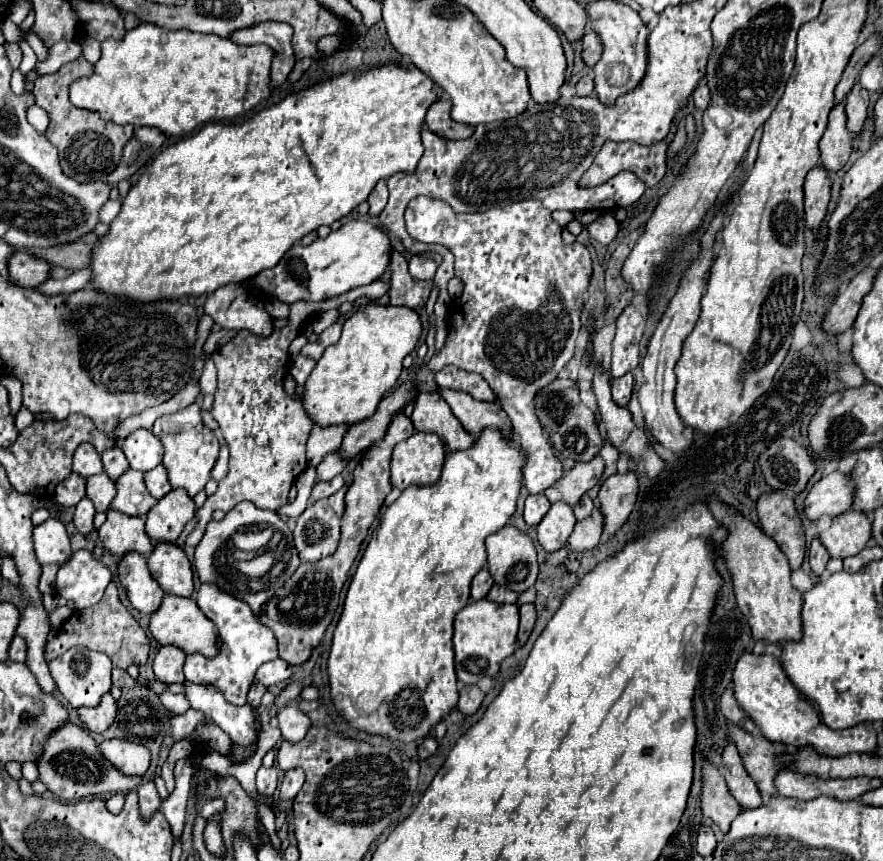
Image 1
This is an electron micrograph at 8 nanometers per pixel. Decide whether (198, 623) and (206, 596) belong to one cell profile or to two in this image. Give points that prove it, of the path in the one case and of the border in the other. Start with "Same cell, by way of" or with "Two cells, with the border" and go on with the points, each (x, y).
Two cells, with the border (186, 654), (197, 652), (202, 653), (205, 657), (214, 657), (217, 656), (220, 647), (217, 627), (199, 609), (194, 597)

